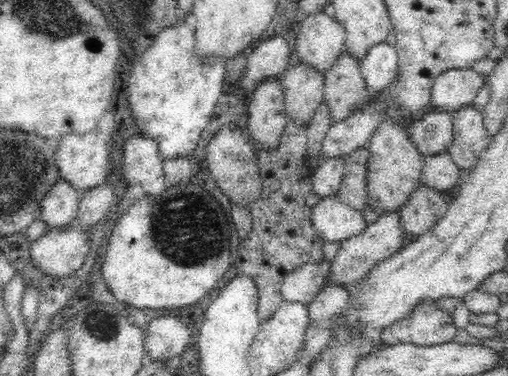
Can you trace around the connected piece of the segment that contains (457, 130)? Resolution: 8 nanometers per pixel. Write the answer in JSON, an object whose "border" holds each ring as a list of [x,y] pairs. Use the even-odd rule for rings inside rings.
{"border":[[[474,107],[454,113],[454,140],[448,152],[459,172],[468,172],[478,164],[478,158],[492,138],[483,124],[483,116]]]}

